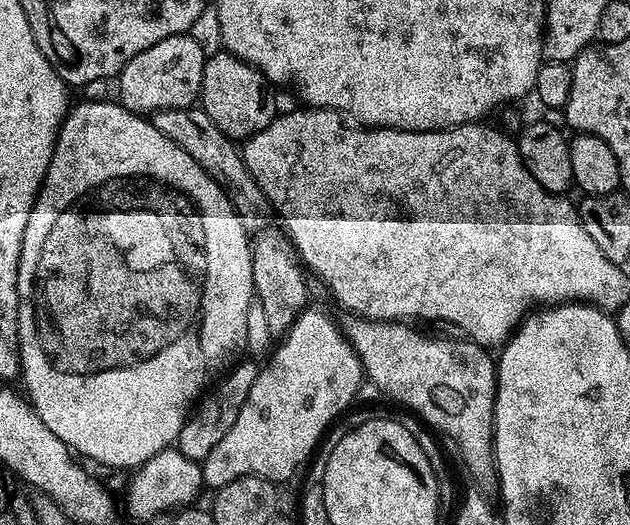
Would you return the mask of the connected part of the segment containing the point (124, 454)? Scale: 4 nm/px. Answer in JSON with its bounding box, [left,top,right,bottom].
[18,100,254,468]

